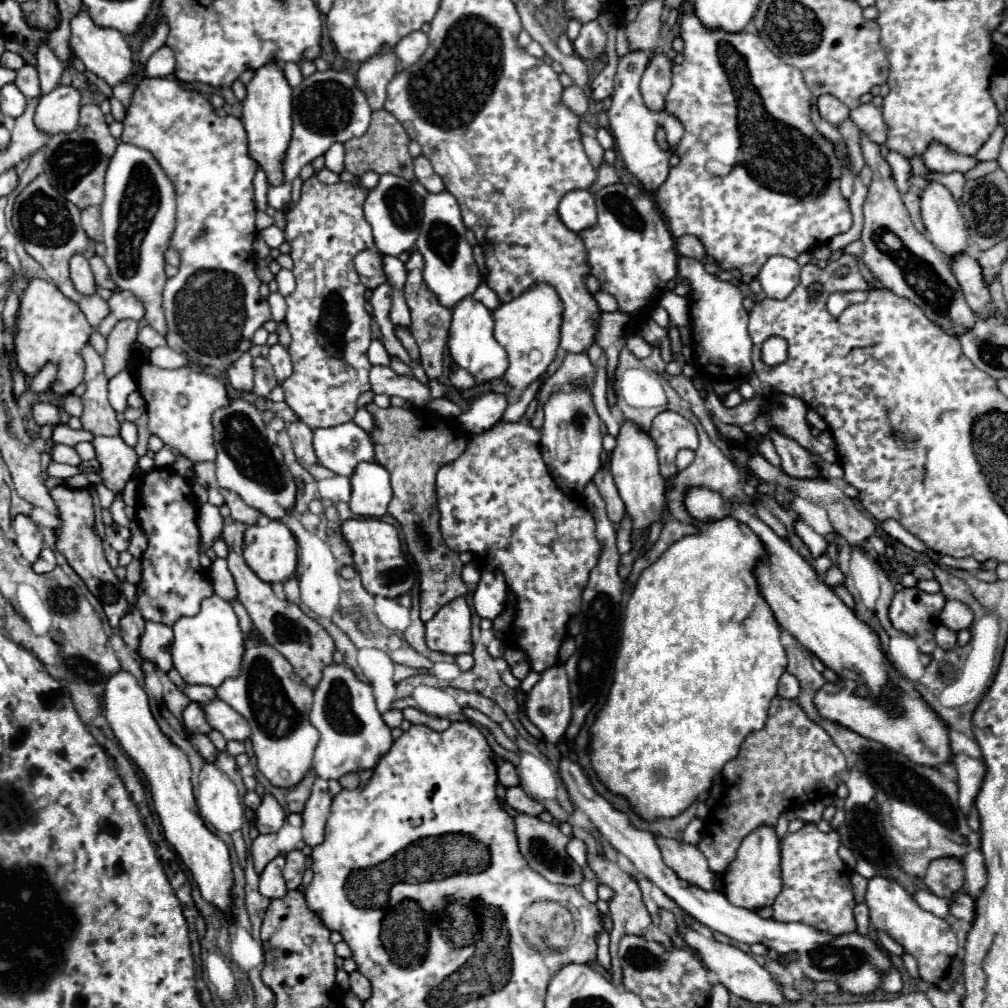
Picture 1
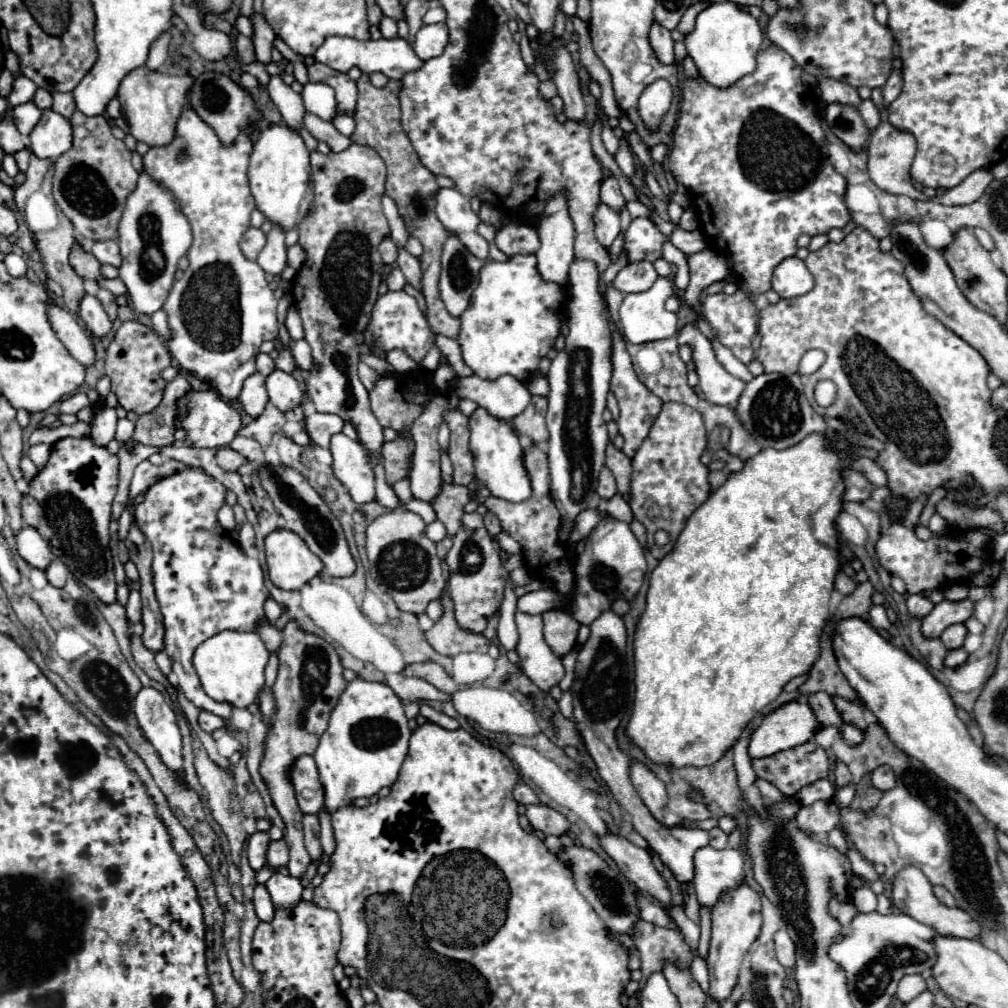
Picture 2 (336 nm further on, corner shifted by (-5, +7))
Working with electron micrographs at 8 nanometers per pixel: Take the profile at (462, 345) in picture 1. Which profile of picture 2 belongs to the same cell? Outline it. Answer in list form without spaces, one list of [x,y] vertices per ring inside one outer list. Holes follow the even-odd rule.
[[[533,253],[511,255],[507,257],[507,261],[487,261],[479,273],[479,285],[473,291],[471,303],[459,317],[461,335],[457,341],[463,349],[465,363],[481,379],[497,379],[501,375],[513,375],[521,383],[529,381],[531,375],[539,369],[539,361],[549,353],[549,349],[555,345],[555,339],[561,333],[565,303],[567,295],[563,285],[545,281],[537,273],[537,257]]]

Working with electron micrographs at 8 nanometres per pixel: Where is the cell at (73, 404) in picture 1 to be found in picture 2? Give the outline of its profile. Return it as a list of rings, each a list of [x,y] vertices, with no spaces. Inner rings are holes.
[[[75,393],[75,395],[67,397],[65,401],[61,401],[59,413],[77,413],[77,411],[81,411],[81,409],[87,407],[87,405],[89,405],[87,395],[85,395],[85,393]]]

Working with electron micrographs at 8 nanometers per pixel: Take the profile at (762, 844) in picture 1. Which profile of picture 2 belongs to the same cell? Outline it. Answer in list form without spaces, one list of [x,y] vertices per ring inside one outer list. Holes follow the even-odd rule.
[[[739,885],[735,889],[725,891],[711,913],[713,921],[713,937],[709,945],[707,965],[709,965],[709,997],[717,1003],[727,1001],[731,997],[733,987],[737,985],[739,969],[745,953],[755,943],[761,929],[761,897],[747,885]]]

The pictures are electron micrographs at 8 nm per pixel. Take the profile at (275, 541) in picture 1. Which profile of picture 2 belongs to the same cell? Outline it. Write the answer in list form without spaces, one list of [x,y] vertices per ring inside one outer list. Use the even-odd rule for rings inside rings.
[[[277,529],[265,539],[269,579],[279,589],[301,589],[323,571],[321,559],[289,529]]]

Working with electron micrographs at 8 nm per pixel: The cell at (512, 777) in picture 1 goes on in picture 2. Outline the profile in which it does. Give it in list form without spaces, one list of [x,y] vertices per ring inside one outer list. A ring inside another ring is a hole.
[[[517,783],[513,795],[515,795],[515,799],[517,799],[521,805],[537,805],[537,803],[539,803],[535,791],[533,791],[529,785],[525,785],[525,783]]]

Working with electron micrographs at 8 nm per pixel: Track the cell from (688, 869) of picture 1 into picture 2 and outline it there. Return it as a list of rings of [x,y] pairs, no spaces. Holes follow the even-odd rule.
[[[633,761],[631,763],[631,781],[637,789],[637,793],[641,795],[643,803],[649,807],[649,811],[655,815],[657,821],[663,823],[663,817],[661,817],[661,809],[667,801],[667,791],[665,791],[665,783],[643,763],[639,761]]]

